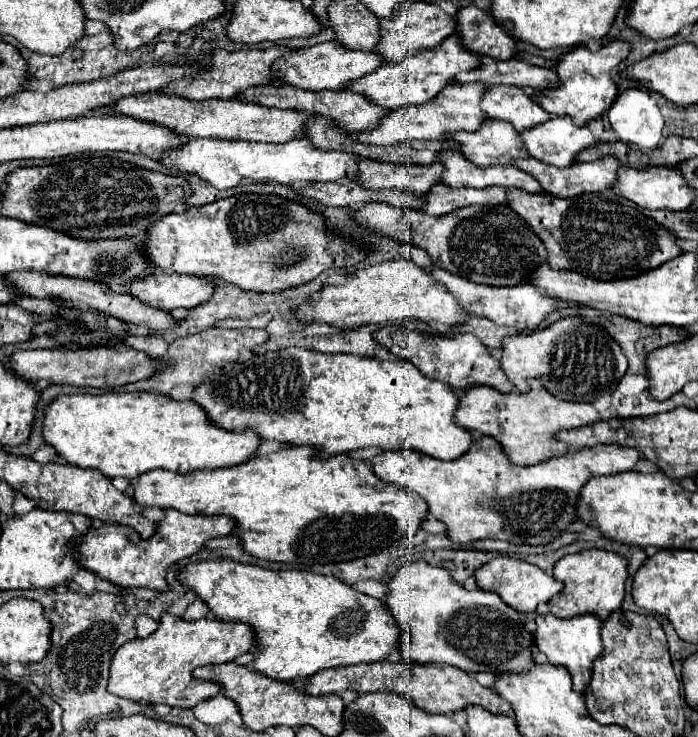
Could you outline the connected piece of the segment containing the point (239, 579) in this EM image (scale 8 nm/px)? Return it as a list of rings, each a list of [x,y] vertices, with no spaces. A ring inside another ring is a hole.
[[[203,560],[185,566],[179,572],[179,580],[195,590],[219,620],[245,622],[255,630],[259,658],[253,662],[253,668],[273,680],[291,682],[297,678],[309,678],[327,668],[379,662],[373,658],[387,658],[401,642],[401,628],[395,618],[391,618],[385,604],[357,592],[339,578],[307,570],[267,570],[233,560]]]

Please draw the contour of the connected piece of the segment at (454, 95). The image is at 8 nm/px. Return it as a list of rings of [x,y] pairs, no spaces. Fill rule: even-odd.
[[[473,82],[473,84],[455,84],[447,86],[439,98],[433,98],[427,104],[421,106],[407,106],[393,110],[383,118],[379,128],[367,130],[367,132],[355,132],[351,134],[355,140],[365,142],[365,144],[401,144],[409,140],[419,140],[419,142],[429,142],[429,140],[447,140],[449,134],[453,132],[475,132],[483,126],[487,120],[487,114],[481,108],[481,100],[487,92],[487,86],[483,82]]]

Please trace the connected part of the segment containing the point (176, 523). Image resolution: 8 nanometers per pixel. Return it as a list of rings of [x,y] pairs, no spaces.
[[[167,508],[165,510],[167,516],[157,524],[157,532],[149,538],[143,540],[139,534],[135,534],[135,530],[131,526],[121,526],[121,524],[103,524],[101,528],[91,528],[81,540],[79,540],[79,564],[87,570],[93,570],[97,576],[101,576],[103,580],[109,580],[117,586],[123,588],[151,588],[157,592],[167,592],[169,584],[165,580],[165,574],[169,570],[171,564],[191,558],[193,554],[201,552],[207,544],[207,540],[211,538],[221,538],[221,536],[229,536],[235,532],[235,522],[227,516],[205,516],[205,514],[183,514],[175,508]]]

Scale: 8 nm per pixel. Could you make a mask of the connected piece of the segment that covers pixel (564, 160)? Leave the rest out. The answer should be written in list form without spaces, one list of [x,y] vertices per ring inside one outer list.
[[[555,116],[521,134],[531,156],[553,166],[571,166],[585,148],[601,142],[589,126],[577,126],[569,116]]]

